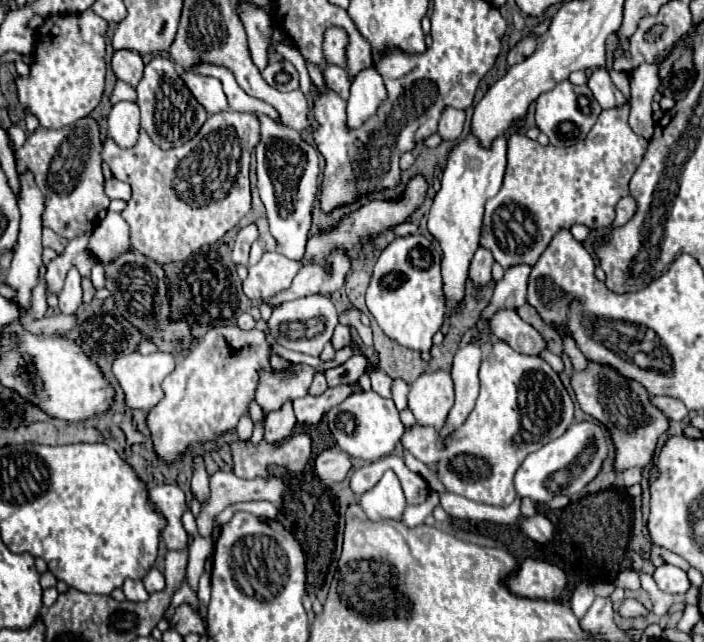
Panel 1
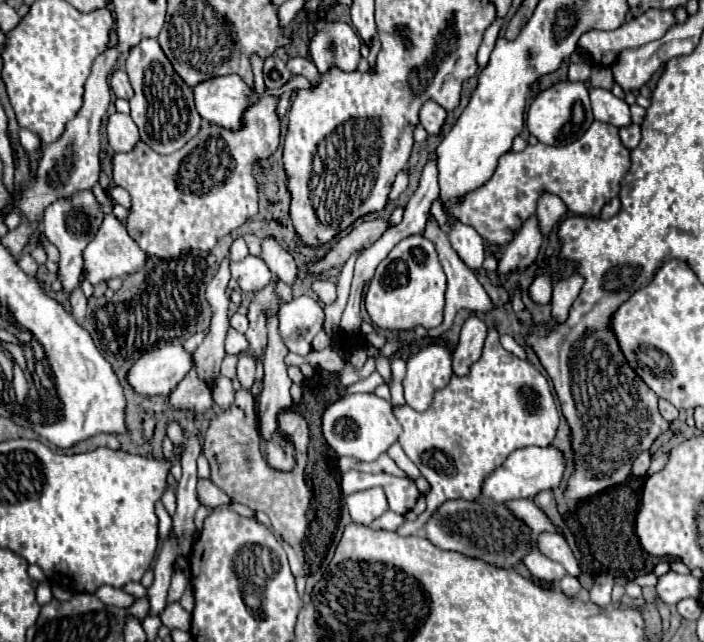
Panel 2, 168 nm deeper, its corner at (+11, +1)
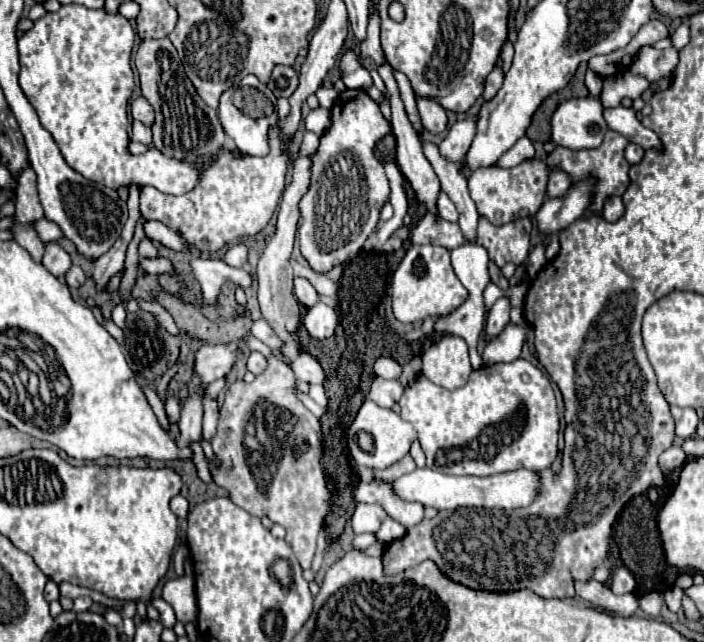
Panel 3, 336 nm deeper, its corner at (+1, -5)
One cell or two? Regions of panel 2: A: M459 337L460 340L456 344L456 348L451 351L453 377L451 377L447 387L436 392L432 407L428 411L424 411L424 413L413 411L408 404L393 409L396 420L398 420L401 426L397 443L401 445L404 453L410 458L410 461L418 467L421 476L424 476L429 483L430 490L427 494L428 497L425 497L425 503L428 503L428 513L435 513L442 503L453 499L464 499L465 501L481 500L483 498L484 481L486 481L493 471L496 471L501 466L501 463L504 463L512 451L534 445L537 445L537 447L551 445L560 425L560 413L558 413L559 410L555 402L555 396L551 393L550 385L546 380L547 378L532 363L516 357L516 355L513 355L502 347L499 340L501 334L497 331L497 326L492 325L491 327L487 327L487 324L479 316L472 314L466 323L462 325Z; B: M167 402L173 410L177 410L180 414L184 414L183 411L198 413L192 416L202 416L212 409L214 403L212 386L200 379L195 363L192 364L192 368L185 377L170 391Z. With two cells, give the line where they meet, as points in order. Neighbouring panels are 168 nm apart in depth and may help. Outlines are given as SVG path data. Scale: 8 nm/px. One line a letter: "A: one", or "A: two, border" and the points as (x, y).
A: two, border (488, 327), (481, 353), (469, 367), (468, 372), (462, 376), (453, 376)
B: one

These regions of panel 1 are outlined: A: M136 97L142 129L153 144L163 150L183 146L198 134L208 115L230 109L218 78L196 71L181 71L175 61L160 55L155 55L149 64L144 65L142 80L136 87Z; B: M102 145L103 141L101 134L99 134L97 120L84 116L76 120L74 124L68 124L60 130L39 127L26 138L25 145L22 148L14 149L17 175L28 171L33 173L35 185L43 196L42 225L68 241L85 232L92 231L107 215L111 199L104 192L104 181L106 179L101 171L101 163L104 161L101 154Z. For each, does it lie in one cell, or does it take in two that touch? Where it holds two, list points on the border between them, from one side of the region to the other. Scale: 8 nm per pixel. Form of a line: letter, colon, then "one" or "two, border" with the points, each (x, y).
A: two, border (181, 71), (180, 78), (208, 114)
B: one

